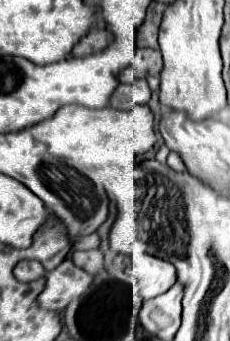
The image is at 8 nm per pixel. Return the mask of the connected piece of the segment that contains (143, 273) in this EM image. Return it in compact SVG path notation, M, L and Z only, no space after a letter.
M149 253L135 255L133 269L135 269L141 299L151 299L165 293L177 281L175 267L169 261L163 261Z

